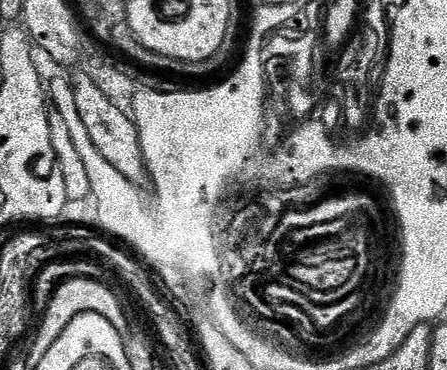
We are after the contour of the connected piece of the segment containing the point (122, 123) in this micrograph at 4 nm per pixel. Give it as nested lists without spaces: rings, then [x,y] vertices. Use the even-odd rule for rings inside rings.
[[[91,73],[76,75],[71,79],[70,85],[73,88],[73,98],[76,100],[77,115],[83,121],[93,147],[129,182],[145,183],[148,171],[143,159],[142,145],[139,142],[139,130],[135,126],[133,117],[113,104],[109,96],[98,88]]]

